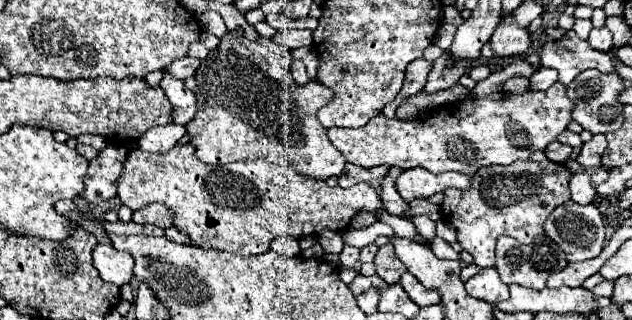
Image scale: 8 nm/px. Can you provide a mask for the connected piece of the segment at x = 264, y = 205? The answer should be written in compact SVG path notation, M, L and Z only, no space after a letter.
M177 143L167 153L131 149L117 197L133 211L161 201L173 209L175 227L189 235L197 247L223 249L241 257L269 251L273 237L293 235L301 239L319 235L325 229L345 231L357 213L379 213L385 209L369 183L357 183L349 189L339 185L329 187L325 181L301 177L287 165L275 165L263 159L207 165L197 159L191 143Z

